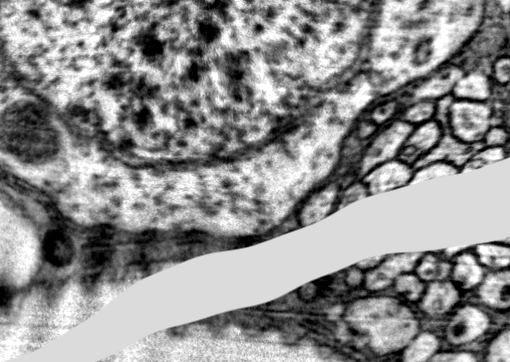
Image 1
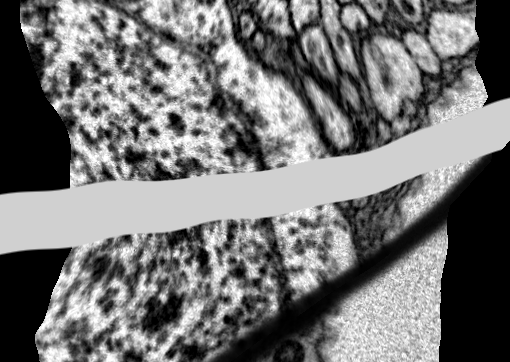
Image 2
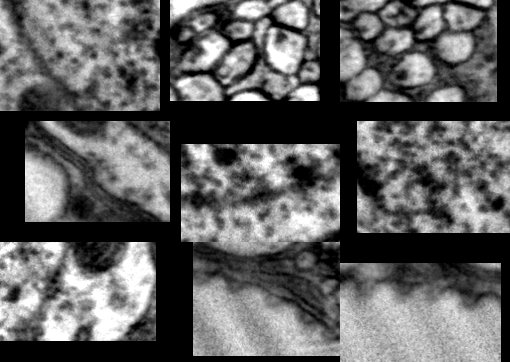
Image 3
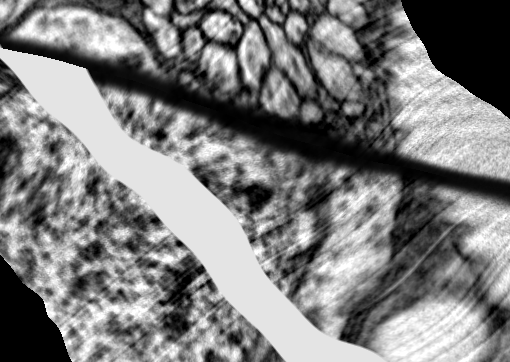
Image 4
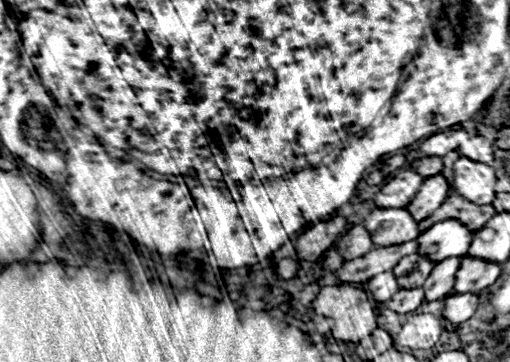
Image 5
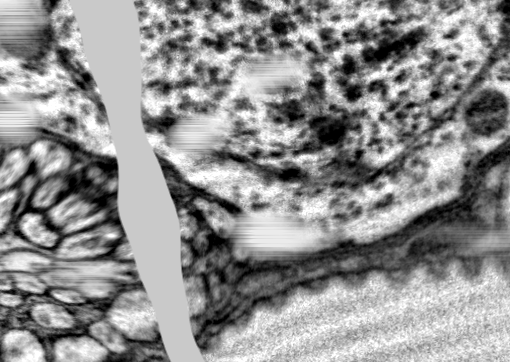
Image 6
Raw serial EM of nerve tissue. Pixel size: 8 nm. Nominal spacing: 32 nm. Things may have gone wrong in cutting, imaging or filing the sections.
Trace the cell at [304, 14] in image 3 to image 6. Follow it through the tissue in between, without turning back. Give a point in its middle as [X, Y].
[5, 172]

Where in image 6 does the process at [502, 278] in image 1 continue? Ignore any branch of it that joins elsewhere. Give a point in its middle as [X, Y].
[8, 299]

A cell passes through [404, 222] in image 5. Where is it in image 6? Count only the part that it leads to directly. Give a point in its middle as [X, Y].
[86, 245]

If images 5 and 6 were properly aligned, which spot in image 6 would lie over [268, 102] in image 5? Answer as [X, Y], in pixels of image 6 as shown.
[273, 96]

